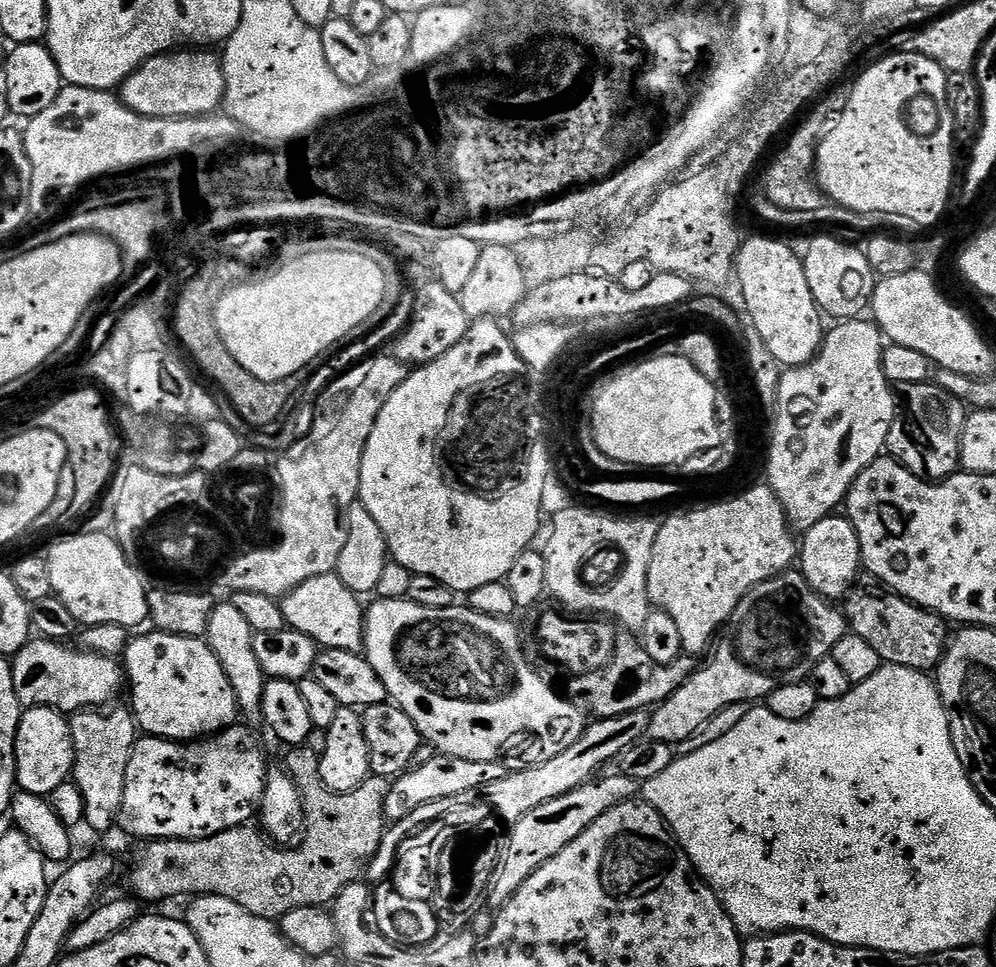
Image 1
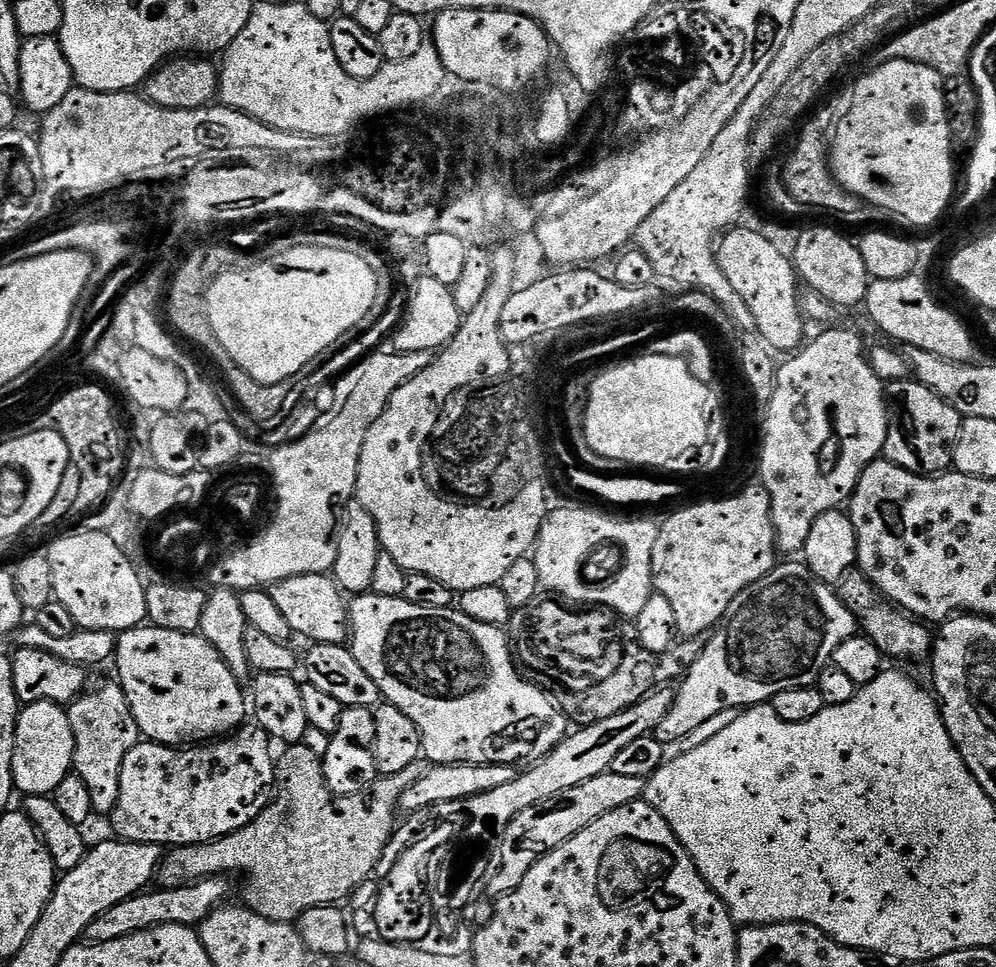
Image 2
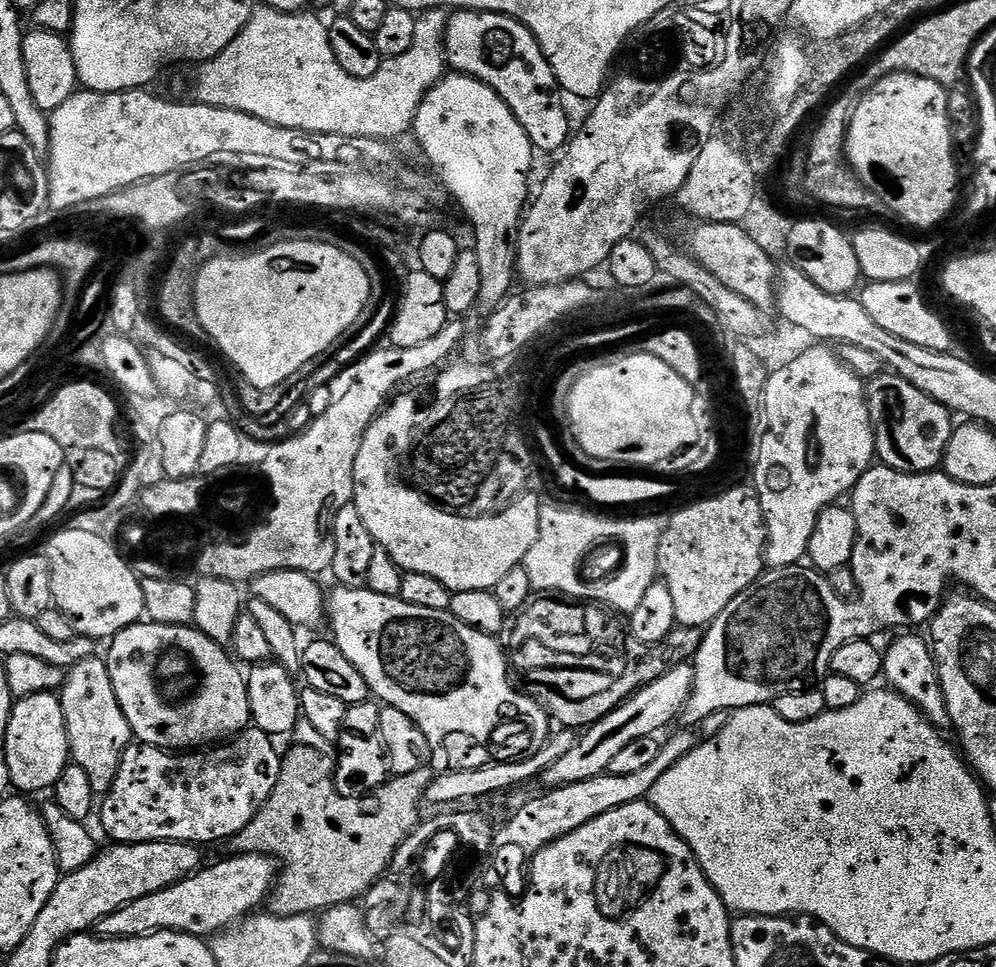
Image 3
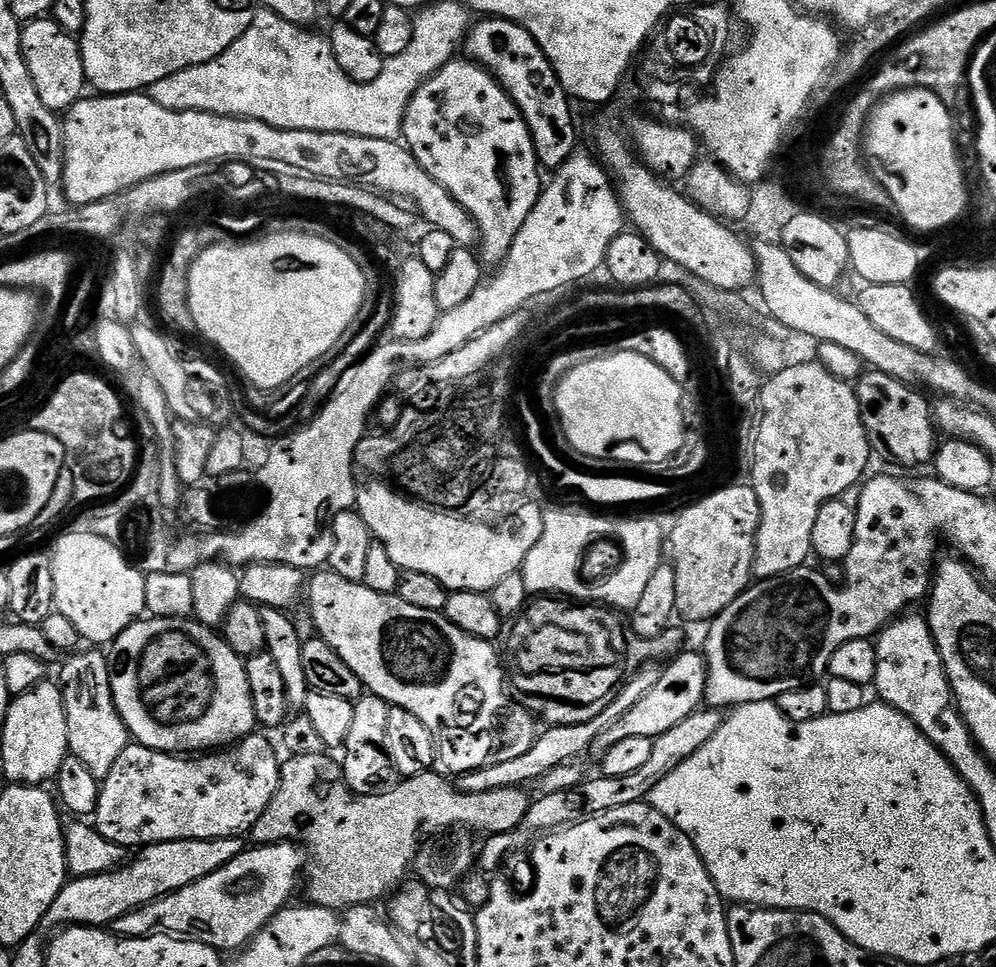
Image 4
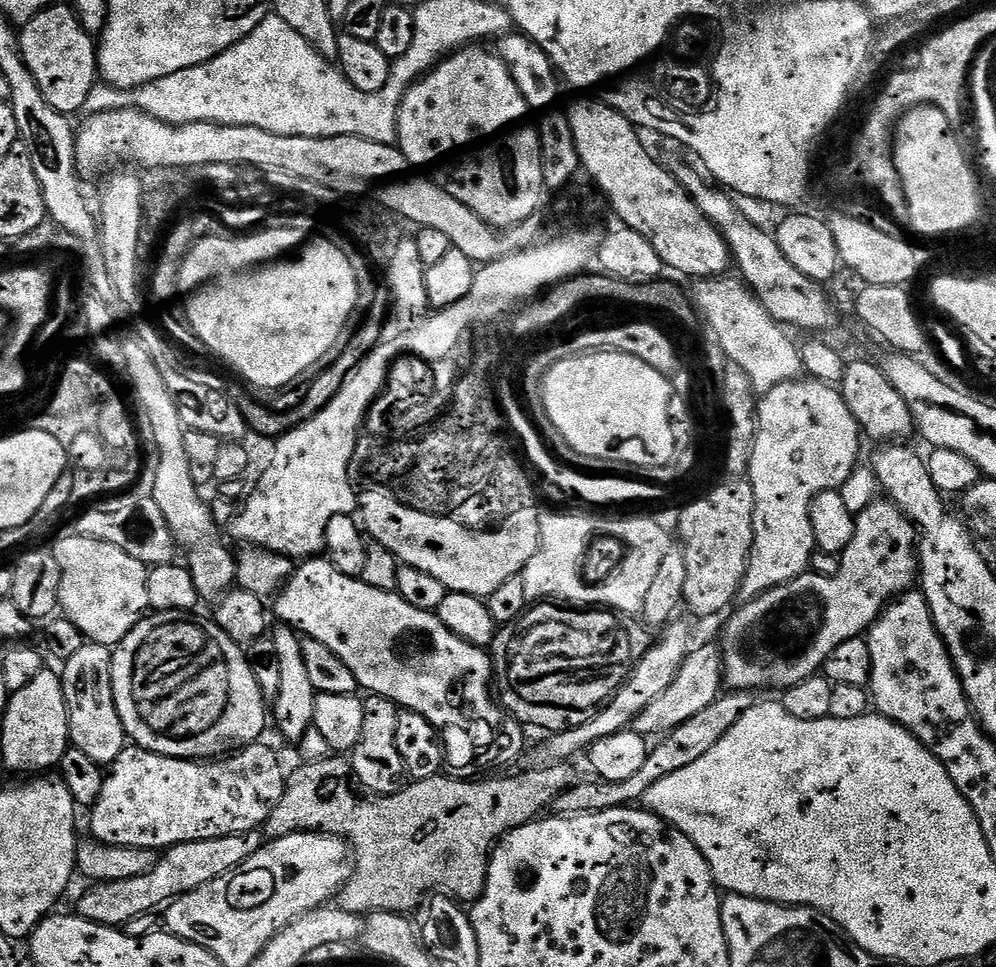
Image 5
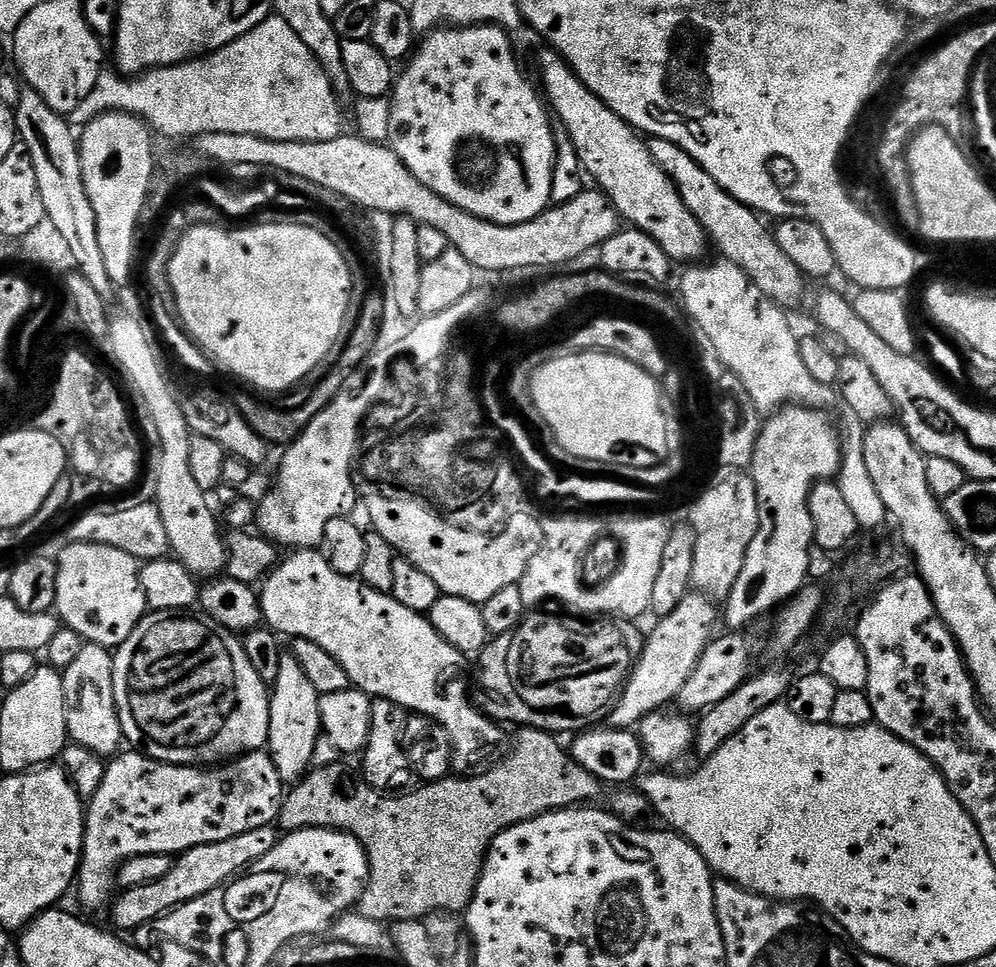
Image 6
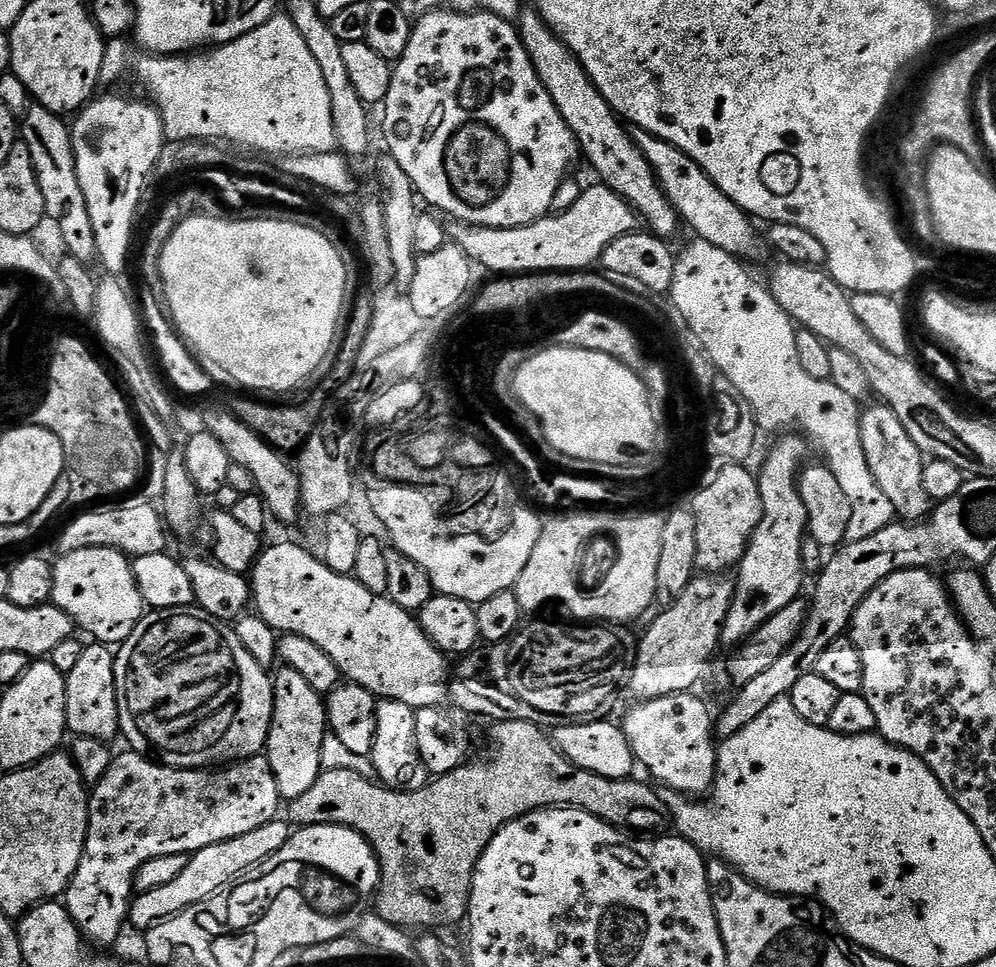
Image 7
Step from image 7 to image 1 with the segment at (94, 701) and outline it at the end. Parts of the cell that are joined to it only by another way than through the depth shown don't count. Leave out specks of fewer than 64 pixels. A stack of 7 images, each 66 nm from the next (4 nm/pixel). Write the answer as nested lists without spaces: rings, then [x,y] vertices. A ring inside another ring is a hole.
[[[112,706],[107,710],[103,707],[81,708],[80,711],[71,713],[68,721],[74,746],[71,779],[82,794],[84,819],[87,827],[92,827],[96,832],[104,832],[111,824],[113,827],[117,823],[122,806],[122,794],[126,794],[126,766],[130,766],[130,754],[138,739],[138,725],[135,715],[127,707],[124,707],[125,709],[116,707]]]

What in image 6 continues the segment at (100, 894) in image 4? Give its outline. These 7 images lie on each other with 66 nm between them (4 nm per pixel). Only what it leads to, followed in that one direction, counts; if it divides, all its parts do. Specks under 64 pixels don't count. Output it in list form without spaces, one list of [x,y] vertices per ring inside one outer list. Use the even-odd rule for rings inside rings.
[[[267,824],[258,826],[258,830],[246,830],[246,834],[226,838],[226,842],[210,842],[179,853],[173,859],[169,872],[158,878],[158,882],[125,888],[113,899],[110,913],[112,912],[113,922],[117,924],[115,927],[124,933],[132,932],[143,924],[151,925],[173,908],[182,906],[202,894],[210,894],[210,890],[222,886],[231,876],[237,876],[245,868],[258,862],[258,858],[266,858],[266,854],[274,850],[276,843],[278,843],[277,829]]]

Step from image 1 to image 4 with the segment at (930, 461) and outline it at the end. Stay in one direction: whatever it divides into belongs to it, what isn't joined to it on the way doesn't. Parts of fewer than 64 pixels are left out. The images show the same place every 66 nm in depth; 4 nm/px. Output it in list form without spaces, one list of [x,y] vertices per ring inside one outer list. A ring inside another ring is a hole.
[[[865,371],[854,384],[860,403],[860,413],[866,426],[868,440],[877,453],[885,452],[892,460],[916,468],[933,459],[938,447],[938,429],[933,405],[919,396],[917,389],[903,384],[898,378],[890,378],[881,372]]]

